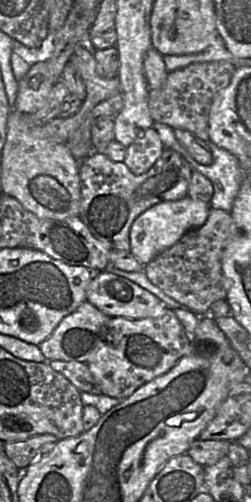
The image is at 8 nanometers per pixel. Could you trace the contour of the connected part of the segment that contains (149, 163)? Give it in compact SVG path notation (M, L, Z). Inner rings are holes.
M150 127L138 133L127 147L124 163L135 175L146 173L162 155L164 145L158 132Z

